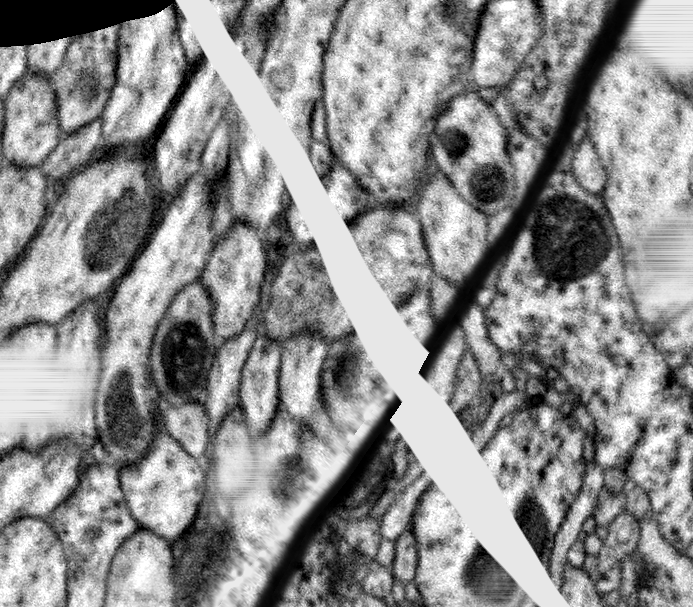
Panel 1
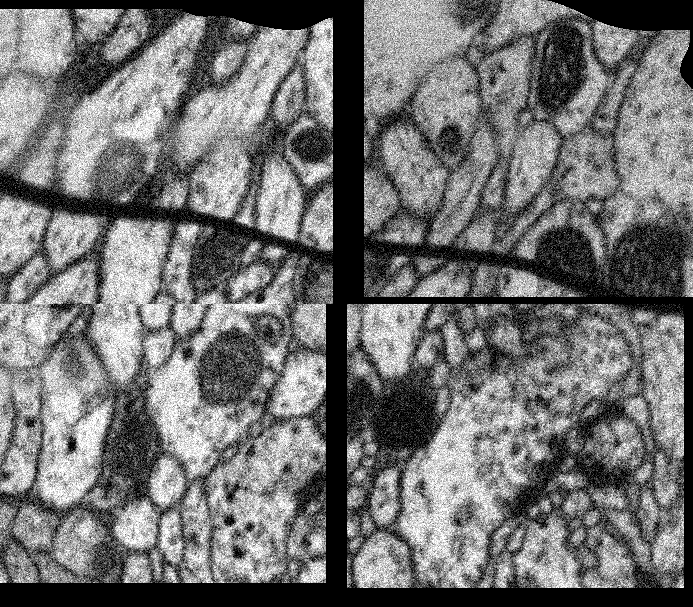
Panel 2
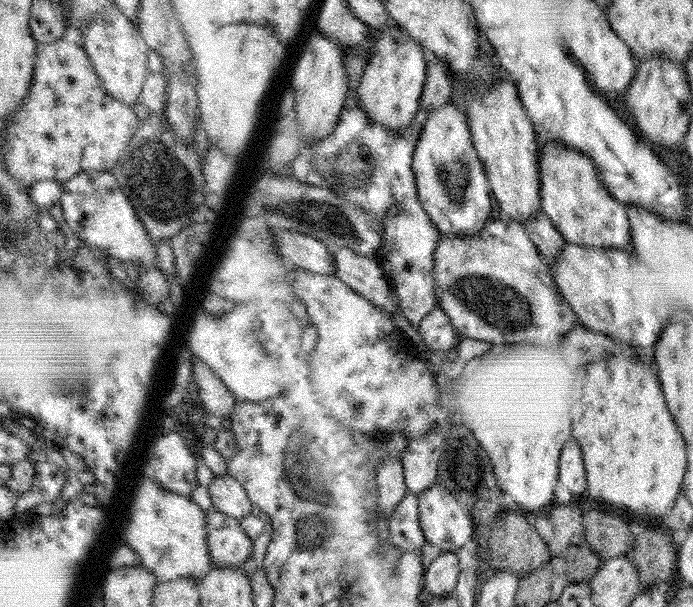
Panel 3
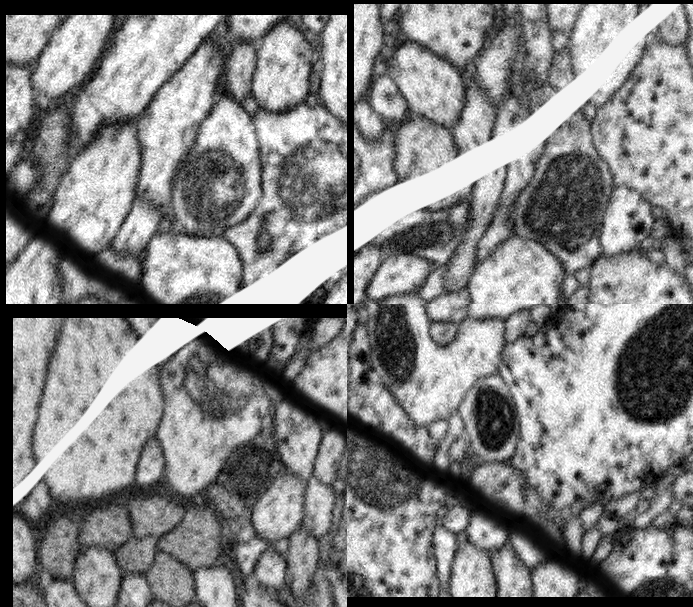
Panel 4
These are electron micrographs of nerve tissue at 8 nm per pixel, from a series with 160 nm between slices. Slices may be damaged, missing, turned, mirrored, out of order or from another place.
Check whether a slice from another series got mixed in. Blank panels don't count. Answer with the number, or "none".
none

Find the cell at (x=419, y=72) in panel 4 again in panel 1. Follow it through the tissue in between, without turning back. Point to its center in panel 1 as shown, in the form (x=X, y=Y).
(x=455, y=230)

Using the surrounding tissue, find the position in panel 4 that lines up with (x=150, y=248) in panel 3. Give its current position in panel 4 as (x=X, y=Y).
(x=572, y=266)

